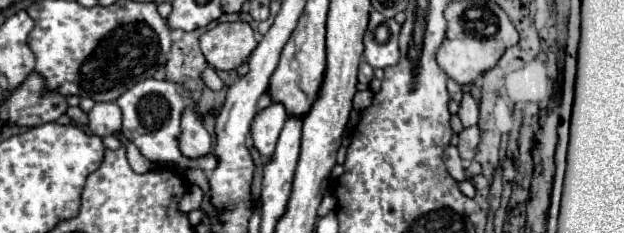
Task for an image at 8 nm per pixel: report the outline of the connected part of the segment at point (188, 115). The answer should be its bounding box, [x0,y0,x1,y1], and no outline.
[180,107,212,159]

